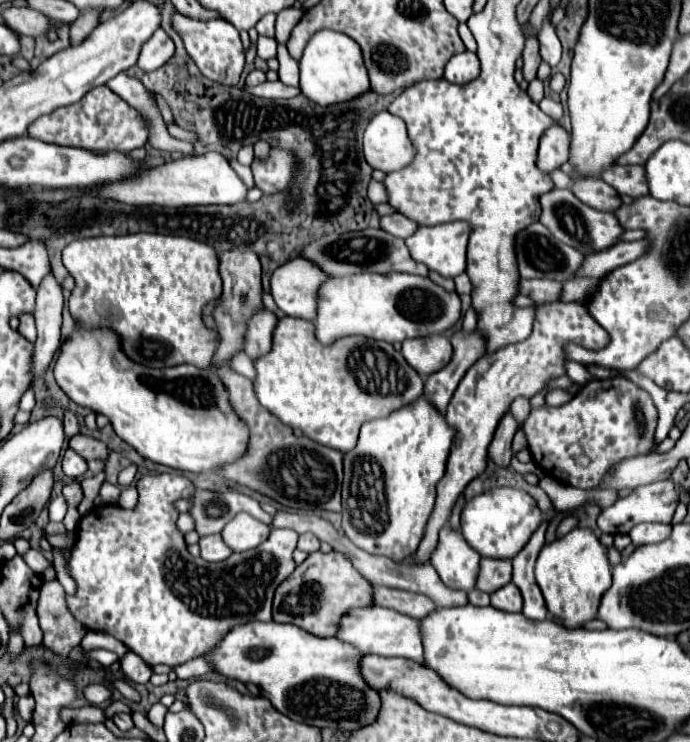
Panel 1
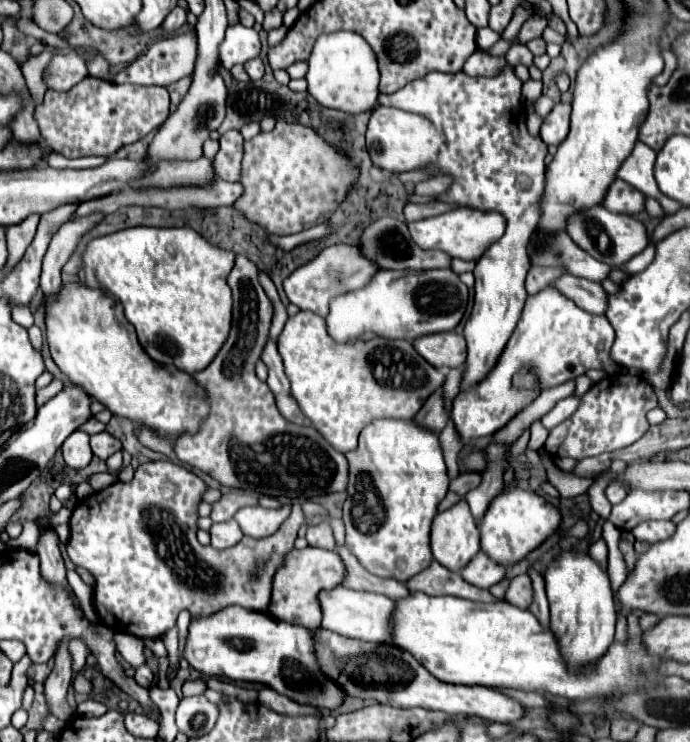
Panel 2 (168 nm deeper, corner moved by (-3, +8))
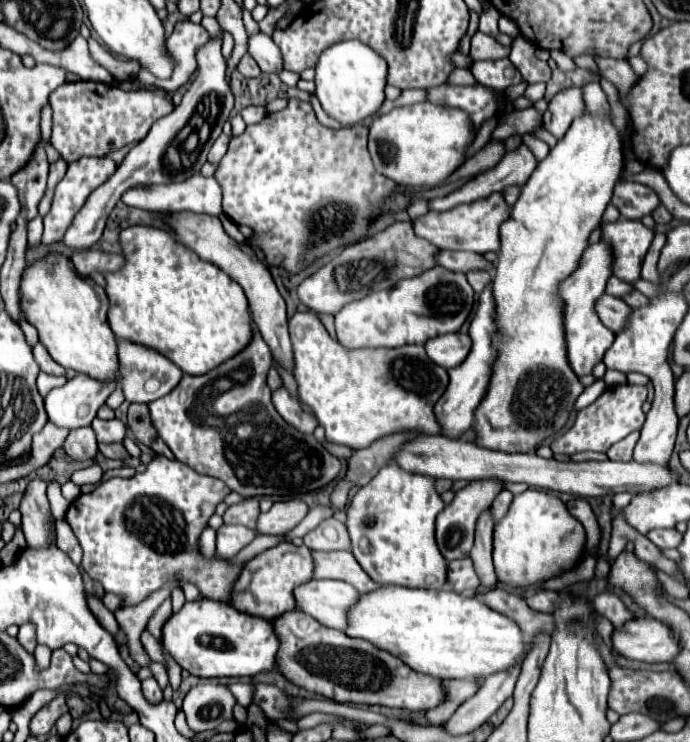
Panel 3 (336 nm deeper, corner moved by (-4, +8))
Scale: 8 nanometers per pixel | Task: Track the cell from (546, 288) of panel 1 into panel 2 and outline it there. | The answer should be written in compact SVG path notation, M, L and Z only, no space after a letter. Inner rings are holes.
M562 274L552 284L552 288L558 288L560 294L574 300L582 310L592 314L604 314L606 310L606 292L598 282L590 282L586 278Z

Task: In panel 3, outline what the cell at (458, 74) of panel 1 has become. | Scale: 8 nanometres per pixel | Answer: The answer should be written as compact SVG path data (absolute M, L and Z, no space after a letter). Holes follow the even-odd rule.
M509 58L475 62L471 72L479 84L493 88L493 90L499 90L499 92L503 92L505 88L509 88L517 82L519 84L523 82L523 76L517 72L517 68L513 66L513 62Z

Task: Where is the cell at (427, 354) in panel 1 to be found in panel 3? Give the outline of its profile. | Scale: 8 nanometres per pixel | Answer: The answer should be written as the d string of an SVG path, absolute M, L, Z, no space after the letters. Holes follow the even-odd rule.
M461 332L437 336L425 344L425 350L427 350L427 356L435 364L449 370L449 368L459 366L467 358L467 354L471 350L471 338Z

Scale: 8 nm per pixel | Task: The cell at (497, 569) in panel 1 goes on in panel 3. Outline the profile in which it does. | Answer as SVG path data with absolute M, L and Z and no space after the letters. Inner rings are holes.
M461 558L455 562L449 562L449 572L447 572L447 582L451 590L455 592L465 592L465 590L475 590L481 586L471 558Z

